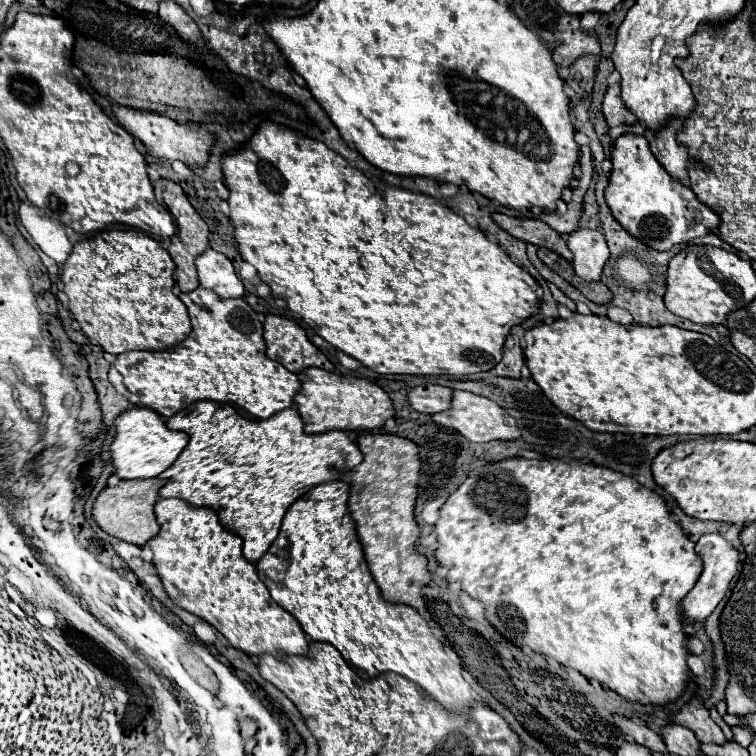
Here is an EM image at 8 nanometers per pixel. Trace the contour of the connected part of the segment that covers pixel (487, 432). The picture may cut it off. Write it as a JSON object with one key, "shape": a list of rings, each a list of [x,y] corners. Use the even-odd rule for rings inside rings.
{"shape":[[[453,390],[453,398],[451,398],[451,408],[449,412],[439,412],[431,416],[437,424],[447,426],[457,430],[459,434],[463,434],[469,442],[491,442],[491,440],[513,440],[519,438],[519,428],[515,424],[515,418],[507,414],[505,408],[501,408],[499,404],[495,404],[493,400],[485,398],[485,396],[477,396],[465,390]]]}

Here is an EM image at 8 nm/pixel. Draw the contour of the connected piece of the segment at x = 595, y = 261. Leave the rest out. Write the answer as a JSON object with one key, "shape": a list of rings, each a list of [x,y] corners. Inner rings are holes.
{"shape":[[[577,228],[567,236],[569,250],[573,252],[573,268],[583,280],[599,280],[601,270],[609,258],[605,236],[599,230]]]}

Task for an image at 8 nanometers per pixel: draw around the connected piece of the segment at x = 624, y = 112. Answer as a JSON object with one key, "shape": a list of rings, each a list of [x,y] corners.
{"shape":[[[619,84],[609,86],[605,92],[605,100],[603,100],[603,116],[607,120],[607,126],[623,126],[623,124],[635,124],[637,118],[627,110],[627,106],[621,100],[621,88]]]}

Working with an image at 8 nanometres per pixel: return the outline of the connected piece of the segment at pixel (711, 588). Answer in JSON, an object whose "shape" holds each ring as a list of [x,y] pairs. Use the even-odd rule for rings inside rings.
{"shape":[[[703,534],[697,540],[695,550],[697,550],[699,558],[703,560],[703,572],[701,572],[699,580],[695,582],[695,588],[691,588],[691,592],[687,592],[687,596],[681,600],[681,612],[685,618],[703,622],[715,610],[715,606],[721,602],[721,598],[725,598],[729,582],[737,572],[739,552],[721,534]]]}

